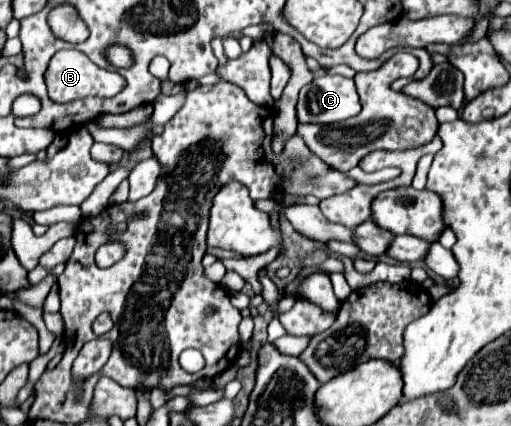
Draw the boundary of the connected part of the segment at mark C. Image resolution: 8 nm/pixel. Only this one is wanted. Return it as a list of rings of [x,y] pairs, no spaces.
[[[319,75],[299,93],[299,123],[335,123],[361,111],[353,79],[341,75]]]

